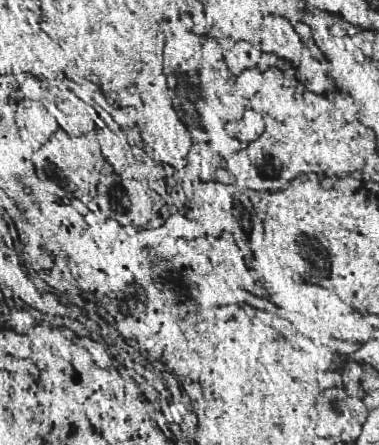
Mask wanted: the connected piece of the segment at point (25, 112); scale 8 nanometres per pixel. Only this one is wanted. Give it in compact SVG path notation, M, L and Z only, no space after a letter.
M22 99L18 103L16 125L18 125L20 137L34 147L48 141L48 137L58 129L58 123L54 121L54 117L46 111L46 107L40 101L34 101L34 99Z

